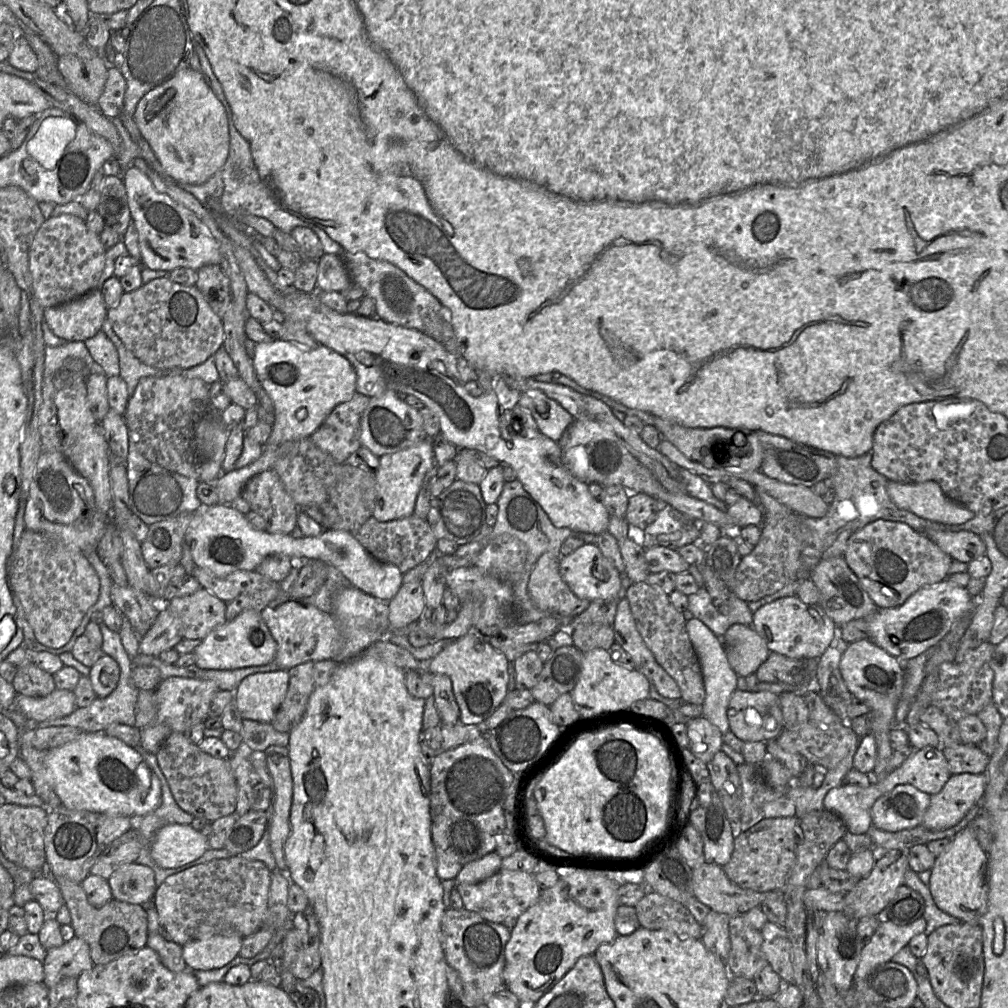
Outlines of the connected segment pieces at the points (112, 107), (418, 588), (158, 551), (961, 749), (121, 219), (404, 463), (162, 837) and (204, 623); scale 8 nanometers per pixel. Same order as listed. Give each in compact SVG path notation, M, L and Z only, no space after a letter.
M109 65L107 80L102 95L98 100L98 108L107 118L118 117L123 112L126 80L117 65Z
M422 582L403 583L389 600L389 623L394 629L404 629L415 624L426 611Z
M182 512L149 525L145 540L140 544L145 563L150 569L180 563L185 534L194 512Z
M960 744L944 747L943 754L952 775L961 773L985 774L990 759L977 745Z
M117 175L105 176L96 209L103 218L104 226L112 228L123 238L131 221L131 214L122 178Z
M427 438L409 448L384 454L379 461L380 465L375 471L377 494L373 517L380 522L409 517L414 514L424 477L434 465L432 440Z
M170 824L158 830L150 853L161 868L177 868L198 859L208 849L208 838L190 825Z
M203 587L192 594L173 598L163 603L162 606L167 606L180 618L182 623L182 637L186 639L202 640L212 630L227 621L226 602Z

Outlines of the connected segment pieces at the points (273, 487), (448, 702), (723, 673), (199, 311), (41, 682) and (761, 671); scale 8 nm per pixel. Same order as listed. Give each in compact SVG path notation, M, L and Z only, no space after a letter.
M273 468L250 478L241 496L248 502L252 511L264 518L265 531L290 534L297 525L298 507Z
M427 668L418 672L421 679L433 688L435 705L442 724L453 725L459 720L459 706L454 697L450 678L442 674L433 674Z
M692 618L686 622L686 629L691 643L696 651L702 670L705 699L702 704L702 717L718 727L722 734L730 730L727 708L733 692L737 688L739 675L731 668L726 657L726 650L722 640L717 637L701 620Z
M158 277L132 292L123 292L118 304L108 309L107 319L124 346L144 364L157 369L189 369L203 363L224 344L222 319L211 309L196 287Z
M32 662L16 665L12 685L17 694L29 697L44 697L56 689L51 674L38 668Z
M770 652L759 666L755 675L760 682L782 682L804 684L814 681L819 658L789 658L776 652Z

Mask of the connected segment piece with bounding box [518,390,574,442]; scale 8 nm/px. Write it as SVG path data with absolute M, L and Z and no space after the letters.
M540 390L521 393L518 404L531 412L539 431L558 442L574 418L558 401Z

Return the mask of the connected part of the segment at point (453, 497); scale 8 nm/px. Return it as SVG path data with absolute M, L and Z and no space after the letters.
M456 479L436 496L436 501L439 518L432 529L437 540L444 538L454 541L458 545L464 545L477 537L484 537L492 530L492 527L486 525L487 504L482 497L478 484Z

